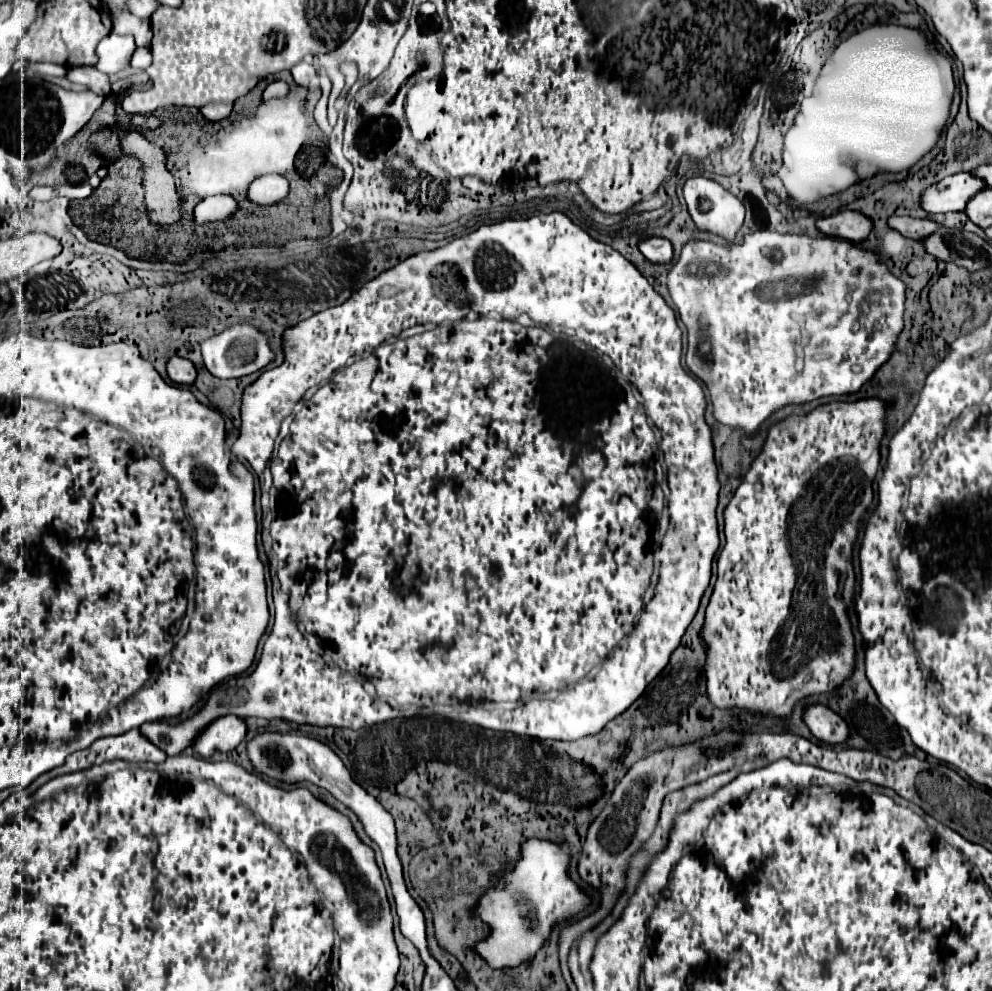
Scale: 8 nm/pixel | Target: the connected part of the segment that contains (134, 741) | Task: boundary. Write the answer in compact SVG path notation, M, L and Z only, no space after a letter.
M130 730L126 734L120 736L108 736L108 738L100 738L96 740L90 748L86 750L78 750L74 752L66 764L46 772L46 776L40 776L34 784L30 784L26 788L28 794L36 792L42 784L46 784L48 780L60 776L60 774L68 774L68 772L78 772L90 766L98 766L104 762L112 762L112 760L128 760L128 762L156 762L160 764L162 760L166 760L166 752L162 752L160 748L156 748L152 742L148 742L138 730Z

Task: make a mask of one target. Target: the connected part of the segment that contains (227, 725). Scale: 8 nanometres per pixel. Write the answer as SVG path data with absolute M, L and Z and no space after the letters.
M222 716L208 724L202 732L198 732L192 748L204 756L210 758L216 752L230 752L234 750L246 736L246 724L238 716Z

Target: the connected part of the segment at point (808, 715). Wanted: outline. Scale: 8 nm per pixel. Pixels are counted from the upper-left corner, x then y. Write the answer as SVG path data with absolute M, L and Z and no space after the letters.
M816 704L806 708L804 720L812 730L812 734L828 744L844 744L850 738L850 728L846 720L826 706Z

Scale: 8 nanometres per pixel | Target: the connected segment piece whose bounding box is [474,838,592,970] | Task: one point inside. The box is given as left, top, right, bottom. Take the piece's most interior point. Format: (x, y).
(528, 900)

